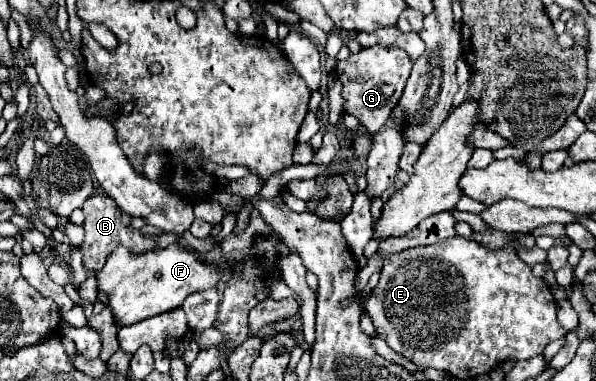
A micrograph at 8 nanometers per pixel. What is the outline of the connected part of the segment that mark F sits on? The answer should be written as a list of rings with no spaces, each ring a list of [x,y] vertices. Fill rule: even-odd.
[[[175,242],[167,248],[153,248],[141,254],[119,246],[107,258],[99,276],[99,292],[109,296],[109,308],[115,314],[117,326],[129,326],[151,318],[161,312],[171,312],[183,304],[183,300],[201,290],[215,288],[221,280],[221,268],[215,262],[207,262],[197,256],[187,244]]]

